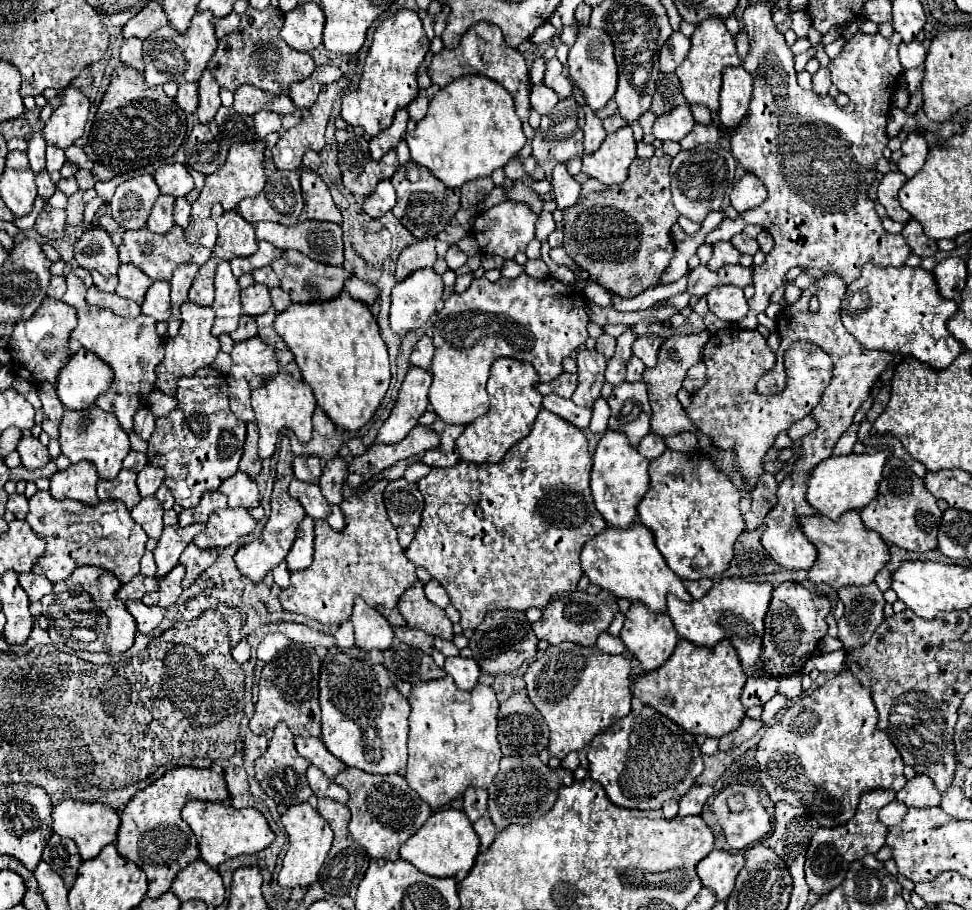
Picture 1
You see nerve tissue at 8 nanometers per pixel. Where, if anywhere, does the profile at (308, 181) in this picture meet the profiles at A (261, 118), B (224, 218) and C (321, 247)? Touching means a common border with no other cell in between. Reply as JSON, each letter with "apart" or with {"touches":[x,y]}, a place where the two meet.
{"A":"apart","B":"apart","C":{"touches":[320,220]}}

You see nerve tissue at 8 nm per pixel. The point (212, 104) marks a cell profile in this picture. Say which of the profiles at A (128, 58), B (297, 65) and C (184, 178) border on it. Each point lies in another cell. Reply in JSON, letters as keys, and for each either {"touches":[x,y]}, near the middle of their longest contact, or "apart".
{"A":"apart","B":{"touches":[214,77]},"C":"apart"}

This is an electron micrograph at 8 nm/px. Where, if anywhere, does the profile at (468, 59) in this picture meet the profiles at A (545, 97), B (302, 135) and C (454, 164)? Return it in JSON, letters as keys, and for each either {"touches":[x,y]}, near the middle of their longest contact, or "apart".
{"A":{"touches":[529,98]},"B":"apart","C":{"touches":[491,80]}}

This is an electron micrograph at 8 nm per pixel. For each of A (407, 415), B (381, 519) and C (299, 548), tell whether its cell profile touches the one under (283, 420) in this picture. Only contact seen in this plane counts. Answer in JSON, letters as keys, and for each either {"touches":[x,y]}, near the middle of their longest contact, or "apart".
{"A":"apart","B":"apart","C":"apart"}

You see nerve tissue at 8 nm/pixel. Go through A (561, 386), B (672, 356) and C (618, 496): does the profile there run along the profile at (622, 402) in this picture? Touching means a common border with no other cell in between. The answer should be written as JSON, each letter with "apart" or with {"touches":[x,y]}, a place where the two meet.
{"A":"apart","B":{"touches":[649,404]},"C":{"touches":[624,435]}}

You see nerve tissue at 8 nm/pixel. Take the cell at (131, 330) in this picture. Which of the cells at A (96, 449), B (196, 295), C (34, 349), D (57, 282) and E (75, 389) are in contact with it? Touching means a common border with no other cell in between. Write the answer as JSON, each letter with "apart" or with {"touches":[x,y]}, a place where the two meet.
{"A":{"touches":[116,418]},"B":"apart","C":{"touches":[75,312]},"D":{"touches":[65,288]},"E":{"touches":[105,364]}}

